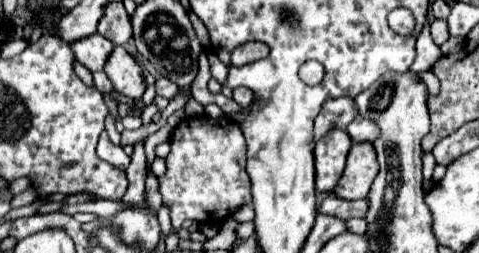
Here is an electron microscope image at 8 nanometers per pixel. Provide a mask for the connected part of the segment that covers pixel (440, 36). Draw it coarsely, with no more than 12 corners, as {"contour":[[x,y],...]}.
{"contour":[[433,20],[431,36],[437,46],[449,38],[447,22]]}

